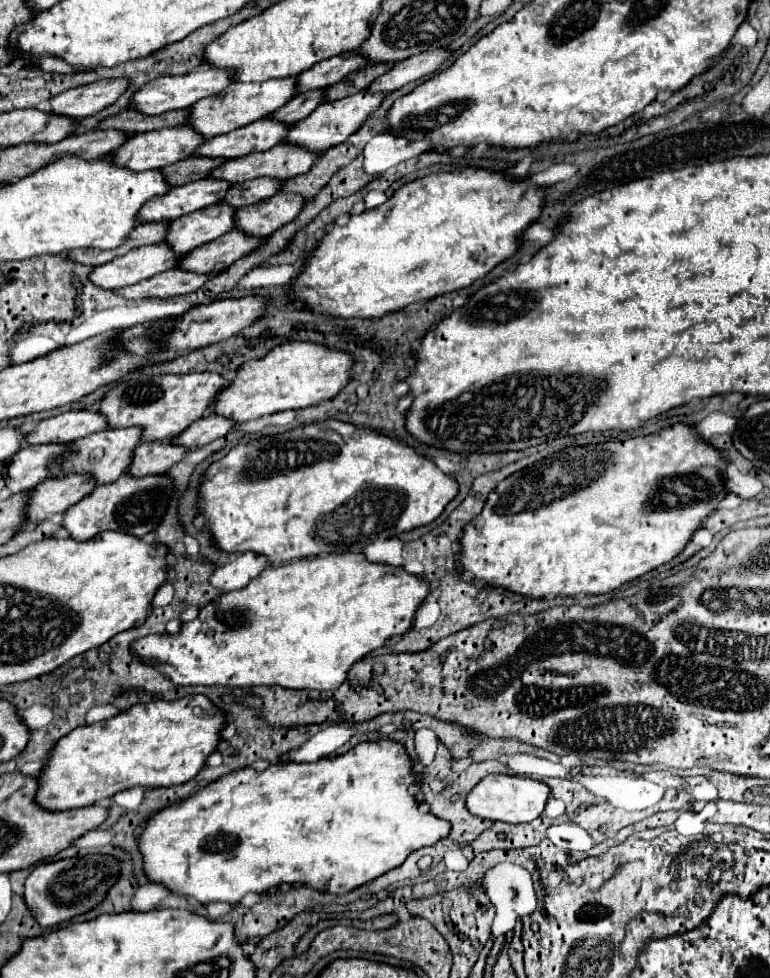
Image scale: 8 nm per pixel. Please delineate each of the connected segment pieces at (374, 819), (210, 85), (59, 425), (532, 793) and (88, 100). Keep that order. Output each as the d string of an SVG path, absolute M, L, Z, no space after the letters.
M377 740L377 742L363 742L353 746L349 752L333 758L323 758L313 764L297 764L297 762L281 762L281 764L271 764L263 772L247 766L237 772L225 774L219 780L207 784L205 788L197 790L189 798L175 802L171 806L165 806L147 818L147 824L141 828L141 834L137 838L137 848L143 856L143 872L149 882L163 884L171 894L193 898L199 904L207 904L213 900L221 900L227 904L237 904L245 894L263 894L279 884L307 884L319 892L329 892L329 894L347 894L353 888L377 878L379 874L385 874L387 870L399 866L405 862L405 858L423 846L435 844L439 838L445 838L449 834L449 822L435 818L431 812L421 812L417 798L407 790L411 782L415 782L415 776L411 774L411 758L407 756L405 748L399 742L391 740Z
M201 66L199 70L185 74L185 76L163 76L163 78L155 78L151 82L147 82L145 86L141 86L133 98L131 98L131 106L141 112L141 114L163 114L167 110L185 110L189 106L193 106L199 98L207 98L211 94L217 94L219 90L223 90L225 86L229 86L233 72L225 72L225 70L215 70L215 68L207 68Z
M73 410L41 420L35 430L25 436L25 444L65 444L75 438L107 428L107 420L97 412Z
M489 774L477 786L473 786L473 790L465 798L465 806L471 814L475 814L483 820L521 824L521 822L531 822L533 818L537 818L543 812L547 798L549 798L549 786L539 780L523 778L523 776Z
M105 78L79 88L71 88L49 98L49 106L53 114L61 114L67 118L87 118L103 108L111 106L123 92L127 90L125 78Z

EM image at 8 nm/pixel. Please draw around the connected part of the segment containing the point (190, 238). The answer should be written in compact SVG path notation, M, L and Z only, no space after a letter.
M219 202L203 210L185 214L183 218L175 218L167 226L165 244L177 254L187 254L203 242L211 242L223 236L225 232L231 232L233 214L235 208Z

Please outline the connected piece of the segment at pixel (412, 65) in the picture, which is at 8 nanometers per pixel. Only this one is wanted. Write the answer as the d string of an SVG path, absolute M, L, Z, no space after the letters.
M437 48L433 52L423 52L423 54L411 56L403 62L395 64L389 72L375 78L365 90L389 94L389 92L413 82L413 80L419 80L419 78L435 72L443 64L443 60L447 60L449 56L451 56L451 50L445 50L445 48Z

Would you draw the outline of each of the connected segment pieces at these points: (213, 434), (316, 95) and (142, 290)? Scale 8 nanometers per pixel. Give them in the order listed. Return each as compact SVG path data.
M205 414L199 420L195 420L189 428L183 430L177 438L173 438L175 446L183 446L187 450L205 446L207 442L213 442L215 438L225 436L231 432L235 422L227 422L227 418L215 418L215 414Z
M323 90L301 92L295 98L291 98L291 102L287 102L279 110L271 112L267 118L273 118L283 124L293 124L293 122L307 118L307 114L311 114L311 110L315 110L315 106L319 106L319 104L323 104Z
M169 270L163 274L155 274L153 278L147 278L143 282L137 282L133 286L125 286L115 290L115 294L127 298L127 300L143 300L143 298L175 298L181 294L189 294L199 290L203 282L207 282L209 276L203 274L191 274L185 270Z

